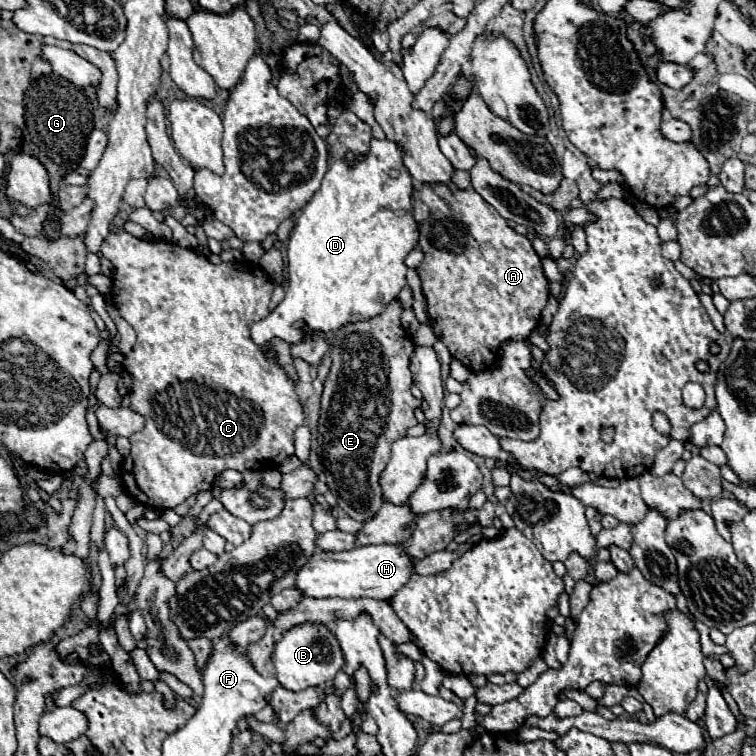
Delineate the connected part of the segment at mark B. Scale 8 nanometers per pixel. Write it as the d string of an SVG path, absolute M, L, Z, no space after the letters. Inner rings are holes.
M303 624L287 630L283 638L275 644L273 664L279 684L287 690L299 692L311 686L323 686L325 682L333 680L335 674L343 668L343 652L339 650L337 638L325 626Z

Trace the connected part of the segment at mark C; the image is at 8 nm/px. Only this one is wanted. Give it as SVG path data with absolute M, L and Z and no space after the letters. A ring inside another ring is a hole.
M119 230L117 234L109 234L109 238L101 246L101 254L113 262L113 288L115 288L115 294L119 294L115 298L117 308L119 308L121 316L137 332L137 344L125 356L125 368L133 376L131 410L145 416L145 428L129 436L131 452L129 452L129 458L125 458L123 466L121 466L121 478L123 478L123 484L125 484L125 490L129 492L129 496L133 496L137 502L141 502L149 508L167 510L167 508L179 506L189 496L193 496L201 490L211 490L215 478L227 468L233 468L239 472L245 472L247 468L261 468L261 470L267 468L269 470L269 466L279 466L285 458L293 456L293 432L297 426L301 426L305 422L303 404L299 402L299 396L295 392L295 382L287 376L287 372L281 368L277 358L267 358L265 350L261 346L257 346L249 334L251 324L257 320L263 320L269 314L269 300L271 300L273 288L275 288L271 278L259 266L251 266L247 262L211 264L203 254L197 254L191 248L175 246L175 244L169 244L163 240L141 240L141 238L131 236L125 230Z

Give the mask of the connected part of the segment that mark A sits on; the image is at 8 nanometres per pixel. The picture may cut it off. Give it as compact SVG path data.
M423 184L421 190L415 190L413 192L413 214L415 214L415 220L419 224L419 246L423 252L425 252L425 260L423 264L419 264L417 272L419 272L419 278L421 278L421 284L423 284L423 296L427 300L427 314L429 314L429 324L431 328L435 330L437 338L449 348L451 356L457 358L459 362L463 362L469 370L473 372L479 372L479 370L487 370L491 366L495 366L499 362L499 346L503 342L509 342L509 340L523 340L523 338L529 338L529 334L533 332L533 328L539 326L539 320L541 320L541 312L547 304L547 298L549 298L549 280L545 278L543 270L541 270L541 258L537 256L537 252L533 250L531 242L517 234L513 228L509 228L507 220L489 204L485 202L475 190L453 190L449 186L443 186L443 184Z

